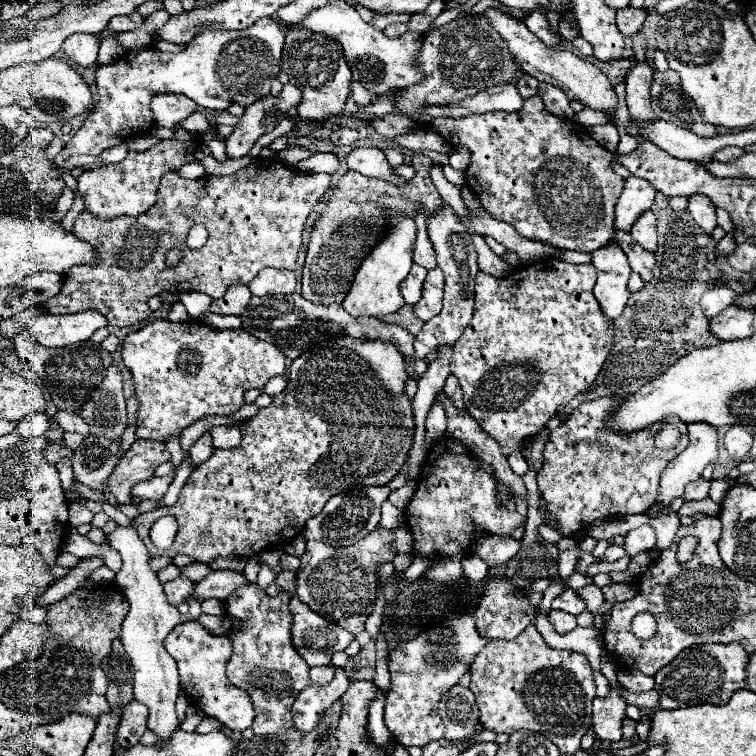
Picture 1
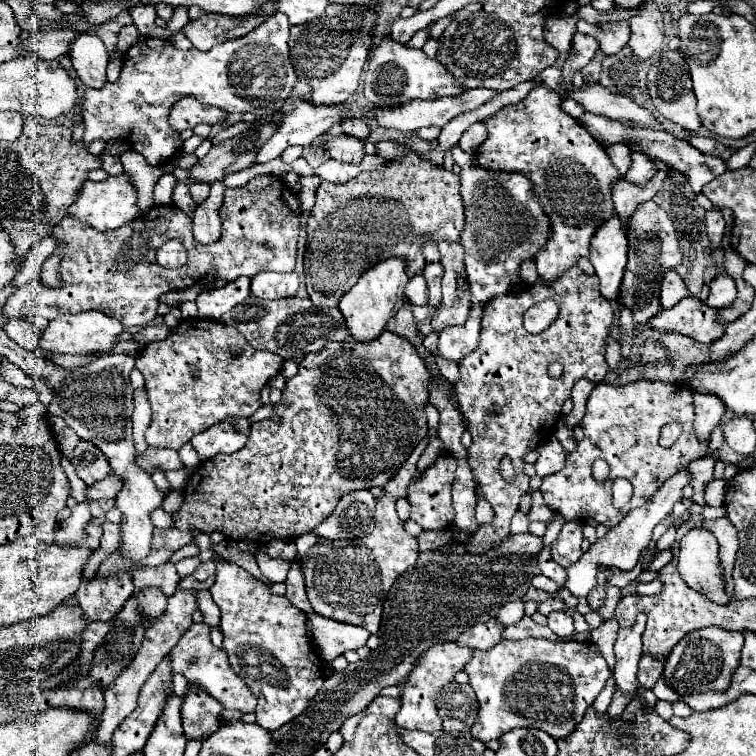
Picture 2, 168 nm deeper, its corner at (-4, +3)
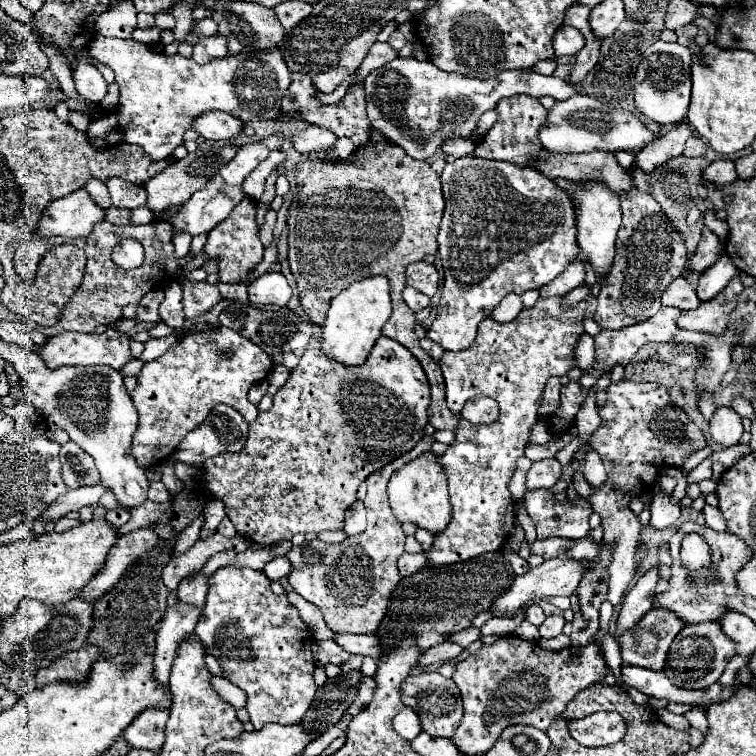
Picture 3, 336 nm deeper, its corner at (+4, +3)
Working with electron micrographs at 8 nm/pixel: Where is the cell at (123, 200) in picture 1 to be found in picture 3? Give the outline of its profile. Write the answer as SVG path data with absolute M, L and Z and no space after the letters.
M79 189L63 199L55 199L43 211L37 233L41 237L87 237L91 229L103 221L105 209L101 209L85 189Z

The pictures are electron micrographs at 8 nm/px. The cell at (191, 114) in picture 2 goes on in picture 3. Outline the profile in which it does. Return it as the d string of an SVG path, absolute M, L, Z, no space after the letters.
M207 111L193 119L191 129L197 131L199 135L203 135L205 139L225 141L225 139L233 139L243 129L243 123L229 113Z

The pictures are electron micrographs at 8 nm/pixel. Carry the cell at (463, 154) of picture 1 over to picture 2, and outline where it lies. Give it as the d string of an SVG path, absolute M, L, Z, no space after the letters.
M473 123L461 137L459 141L459 147L465 151L465 153L475 153L475 149L483 143L483 139L487 137L487 129L483 123Z

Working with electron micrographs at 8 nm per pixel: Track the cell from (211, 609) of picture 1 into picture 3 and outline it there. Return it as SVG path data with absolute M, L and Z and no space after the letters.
M199 571L183 579L177 589L179 601L185 605L195 605L197 609L203 609L205 595L207 595L207 577L203 577Z

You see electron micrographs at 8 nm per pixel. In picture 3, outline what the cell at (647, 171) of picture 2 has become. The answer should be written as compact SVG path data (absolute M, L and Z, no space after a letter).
M687 121L681 123L681 127L661 135L659 141L655 141L655 145L647 145L645 149L641 149L635 155L635 167L641 169L643 173L651 173L653 169L661 167L663 163L667 163L673 157L679 157L683 153L685 141L691 137L691 131L687 127Z

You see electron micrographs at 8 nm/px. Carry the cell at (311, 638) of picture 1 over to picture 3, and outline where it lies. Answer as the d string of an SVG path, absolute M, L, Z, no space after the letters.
M335 633L333 641L341 645L349 653L359 653L359 655L371 655L377 659L381 655L379 651L379 641L375 635L359 635L359 633Z

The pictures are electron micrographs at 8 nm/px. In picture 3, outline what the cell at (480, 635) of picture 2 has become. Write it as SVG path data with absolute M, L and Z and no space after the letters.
M443 641L435 647L431 647L421 659L419 659L419 665L429 665L433 661L439 661L439 659L449 659L449 657L457 657L459 653L463 651L461 645L453 643L453 641Z

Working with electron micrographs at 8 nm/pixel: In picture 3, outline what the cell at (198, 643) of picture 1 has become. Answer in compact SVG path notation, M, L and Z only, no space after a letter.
M211 675L209 683L215 689L215 693L219 693L219 697L223 697L223 701L231 703L235 709L243 709L245 707L247 695L237 685L231 685L231 681L227 681L227 677Z

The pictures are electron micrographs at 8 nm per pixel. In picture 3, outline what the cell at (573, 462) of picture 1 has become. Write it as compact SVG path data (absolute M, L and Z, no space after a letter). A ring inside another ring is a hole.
M623 379L619 383L611 383L607 387L607 401L605 405L597 407L597 413L601 417L601 425L597 431L589 437L589 445L601 455L603 465L607 469L607 481L601 487L591 487L593 493L587 497L593 511L601 515L603 525L603 541L607 545L613 545L613 561L609 565L609 593L607 599L613 605L619 605L623 595L627 593L631 581L637 575L635 565L635 549L639 547L639 533L641 525L637 515L631 511L629 503L653 489L657 479L663 475L667 467L681 467L695 451L707 447L707 441L701 433L701 429L687 417L687 413L671 401L671 395L667 387L659 383L635 383L629 379ZM661 409L675 409L679 421L683 423L683 437L679 441L661 443L655 439L653 431L649 429L649 421L653 415Z

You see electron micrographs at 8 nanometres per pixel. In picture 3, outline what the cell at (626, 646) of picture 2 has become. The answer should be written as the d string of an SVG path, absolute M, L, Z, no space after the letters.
M649 569L643 577L639 577L637 583L633 583L633 587L627 591L623 605L621 605L621 613L617 619L617 631L615 631L615 639L619 643L619 637L623 637L623 633L627 629L633 629L635 623L641 621L641 617L651 611L651 601L655 595L655 585L659 581L659 573L657 569Z

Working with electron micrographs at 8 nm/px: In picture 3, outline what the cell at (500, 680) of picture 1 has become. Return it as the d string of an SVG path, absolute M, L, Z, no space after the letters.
M513 635L493 645L483 645L477 655L461 661L453 673L465 707L453 741L461 753L477 755L487 753L507 725L535 725L547 731L563 715L567 703L587 685L603 681L605 673L607 665L597 643L547 651L535 641Z

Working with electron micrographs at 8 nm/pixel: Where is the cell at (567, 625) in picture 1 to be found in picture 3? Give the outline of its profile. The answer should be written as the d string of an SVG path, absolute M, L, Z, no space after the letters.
M549 615L549 617L543 621L543 625L539 627L541 637L543 637L543 639L551 639L551 637L561 635L563 625L565 625L565 619L563 619L561 615Z

